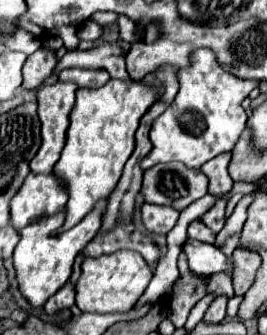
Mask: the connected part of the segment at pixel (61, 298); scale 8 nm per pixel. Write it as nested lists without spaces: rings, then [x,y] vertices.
[[[65,283],[65,287],[61,287],[55,295],[51,295],[51,299],[47,299],[43,309],[49,315],[53,315],[53,313],[69,309],[73,303],[75,303],[75,287],[73,287],[73,283]]]

